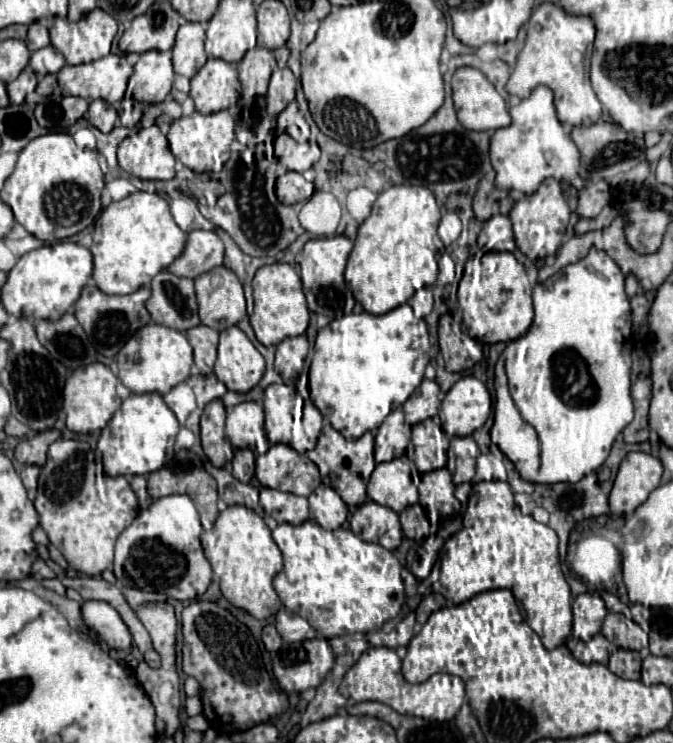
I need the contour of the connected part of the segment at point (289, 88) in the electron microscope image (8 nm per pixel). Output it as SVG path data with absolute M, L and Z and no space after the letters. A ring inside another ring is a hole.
M277 68L269 82L267 114L277 116L291 100L295 100L295 76L289 68Z

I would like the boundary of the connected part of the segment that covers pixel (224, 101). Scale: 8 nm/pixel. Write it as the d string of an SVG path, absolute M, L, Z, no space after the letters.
M209 58L191 78L189 96L195 100L195 108L203 114L211 114L235 106L241 92L237 76L237 64Z

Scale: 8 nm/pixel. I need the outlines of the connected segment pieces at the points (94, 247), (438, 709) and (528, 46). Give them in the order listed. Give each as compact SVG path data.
M133 192L119 202L111 202L95 224L91 244L93 280L107 294L131 294L165 270L183 252L185 240L187 234L175 224L165 198L149 192Z
M379 646L369 648L361 654L361 658L351 666L351 670L345 674L341 684L341 694L347 698L353 698L355 702L363 700L377 700L391 708L395 708L399 714L411 714L427 720L453 720L459 712L463 700L465 700L465 684L459 676L451 674L433 674L429 680L421 684L409 684L401 674L401 658L395 654L395 650Z
M543 2L531 14L527 40L521 54L517 56L517 64L507 82L507 92L517 98L527 98L535 90L535 86L543 84L553 90L557 116L563 124L587 126L597 122L601 116L601 102L591 90L587 90L583 70L583 54L585 48L593 42L593 38L595 24L589 16L573 16L557 4Z

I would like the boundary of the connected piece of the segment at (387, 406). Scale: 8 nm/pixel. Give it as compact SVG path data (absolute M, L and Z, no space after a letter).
M401 304L383 316L369 312L344 314L317 334L317 342L312 348L315 354L310 368L304 372L308 374L310 398L337 432L345 438L359 438L365 432L377 430L387 414L393 408L399 408L421 384L425 366L429 364L429 348L427 324L425 320L415 318L409 304Z

